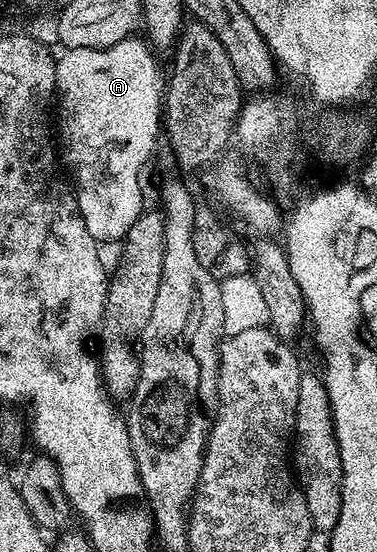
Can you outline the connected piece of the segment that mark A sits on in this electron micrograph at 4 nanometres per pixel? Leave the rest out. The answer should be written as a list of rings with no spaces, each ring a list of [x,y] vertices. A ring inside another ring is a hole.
[[[129,37],[118,41],[118,45],[110,45],[106,49],[86,49],[85,47],[74,47],[63,52],[56,60],[56,95],[58,96],[58,143],[60,146],[60,157],[63,164],[70,167],[72,171],[72,183],[76,193],[76,200],[79,205],[79,212],[82,213],[83,221],[86,222],[86,229],[90,235],[102,245],[112,241],[121,242],[127,235],[134,221],[144,212],[142,206],[142,187],[140,177],[148,158],[156,151],[156,138],[162,135],[162,108],[164,105],[164,92],[166,90],[165,72],[160,72],[156,64],[157,52],[143,38]]]

